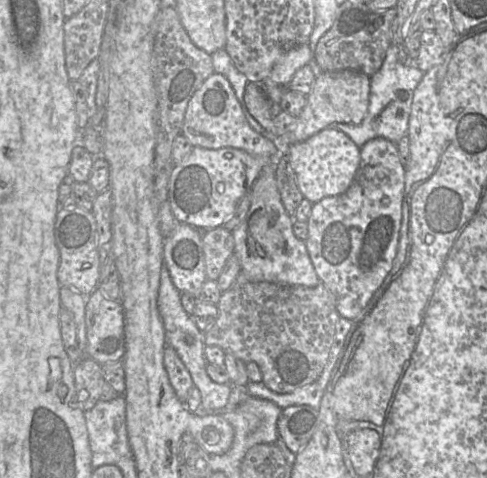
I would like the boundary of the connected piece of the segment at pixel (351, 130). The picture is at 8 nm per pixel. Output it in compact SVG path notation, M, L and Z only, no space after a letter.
M391 44L385 60L377 73L370 77L370 103L368 112L359 125L333 123L328 128L344 132L359 148L374 138L385 138L397 144L407 137L408 123L412 107L414 91L424 72L418 67L408 67L399 61L399 47Z

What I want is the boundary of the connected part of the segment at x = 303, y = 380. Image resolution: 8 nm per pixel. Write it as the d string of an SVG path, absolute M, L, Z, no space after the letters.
M241 272L230 288L222 293L217 306L218 317L204 332L205 344L217 346L244 363L255 362L260 368L262 382L271 391L280 394L293 392L313 383L323 372L334 341L336 323L341 318L334 296L323 283L304 287L265 281L253 282Z

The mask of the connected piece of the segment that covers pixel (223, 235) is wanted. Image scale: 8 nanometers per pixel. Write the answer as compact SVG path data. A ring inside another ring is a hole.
M223 227L209 229L202 234L207 279L217 281L227 260L235 253L231 231Z

